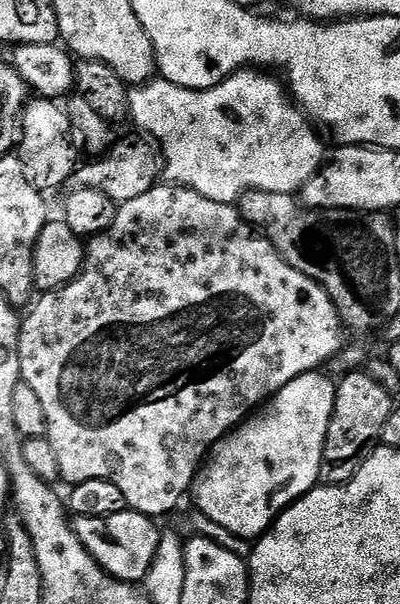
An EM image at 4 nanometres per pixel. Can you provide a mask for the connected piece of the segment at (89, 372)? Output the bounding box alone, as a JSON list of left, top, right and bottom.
[19,182,347,518]

